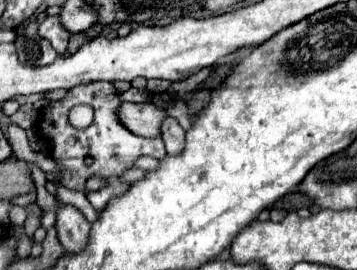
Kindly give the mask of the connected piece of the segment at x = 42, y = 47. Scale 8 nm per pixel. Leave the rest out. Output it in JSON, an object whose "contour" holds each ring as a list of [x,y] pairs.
{"contour":[[[34,22],[28,24],[26,32],[16,38],[16,48],[18,48],[20,62],[24,62],[28,66],[34,66],[34,68],[48,66],[56,58],[60,58],[60,54],[56,50],[52,50],[50,42],[36,34],[36,24]]]}

